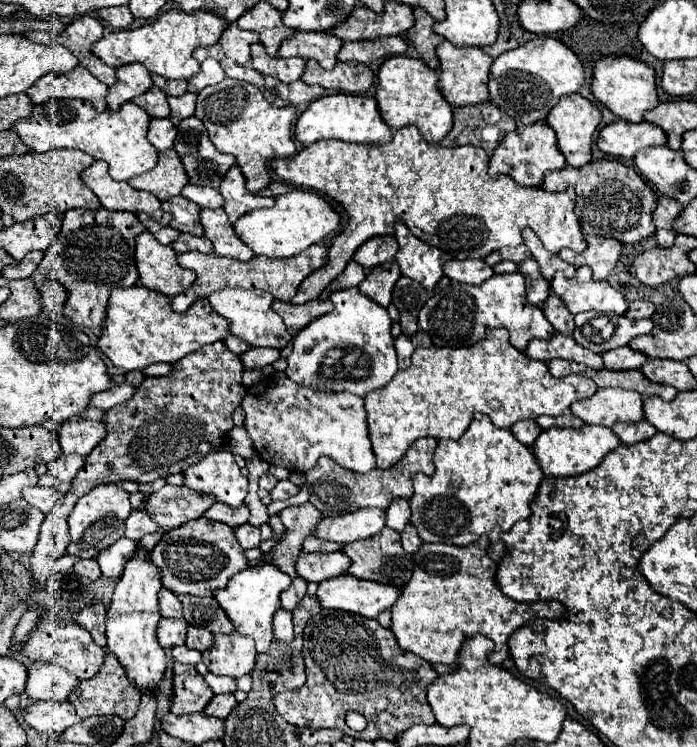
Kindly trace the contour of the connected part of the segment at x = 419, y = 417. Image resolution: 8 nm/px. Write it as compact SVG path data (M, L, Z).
M504 327L488 329L484 339L470 347L420 347L412 353L412 365L408 369L398 371L386 387L376 389L364 397L364 409L368 415L366 421L372 449L376 455L376 467L390 469L392 465L396 465L406 453L406 449L420 437L430 435L434 439L458 439L468 429L472 413L476 411L486 413L496 427L510 429L516 421L522 419L536 419L540 415L558 417L574 401L592 397L596 389L596 383L584 375L568 375L560 379L552 377L544 361L528 359L522 351L510 345L508 331Z

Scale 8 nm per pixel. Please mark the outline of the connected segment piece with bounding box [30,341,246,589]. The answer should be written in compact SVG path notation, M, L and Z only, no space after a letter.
M218 341L172 363L168 375L146 377L128 401L104 411L104 441L92 449L80 473L72 479L70 491L44 519L40 539L30 555L30 575L34 585L42 589L52 577L54 563L66 553L70 541L66 519L84 493L100 483L150 483L158 477L164 479L172 473L182 473L224 443L224 433L234 427L232 413L240 407L244 393L246 387L242 385L242 363L238 355Z

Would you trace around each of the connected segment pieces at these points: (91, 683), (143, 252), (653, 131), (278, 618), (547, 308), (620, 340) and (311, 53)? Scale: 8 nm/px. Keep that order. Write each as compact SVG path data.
M110 651L106 653L106 661L102 665L102 669L96 673L96 677L88 679L88 681L80 681L80 685L76 689L72 689L68 701L74 705L76 713L86 719L90 715L118 715L124 721L134 717L138 703L140 703L140 691L136 691L136 687L132 685L132 681L128 681L128 675L124 673L124 667L120 665L120 661L116 659L116 655L112 655Z
M148 231L140 233L136 239L134 259L140 275L140 285L162 295L174 297L194 283L196 275L176 263L176 251L172 247L160 245Z
M614 121L602 129L596 145L606 155L632 159L634 151L642 147L666 145L666 137L658 125L652 125L648 121L642 123Z
M278 609L274 615L274 637L282 643L292 641L294 633L292 633L292 613L288 613L286 609Z
M550 295L544 305L542 305L542 313L544 317L550 321L550 325L564 335L572 335L574 331L574 315L566 309L566 305L562 301L558 301L556 295Z
M614 315L614 317L612 317L612 323L616 325L614 335L612 335L608 341L602 341L600 345L594 345L594 343L590 343L588 339L584 339L582 333L580 333L580 329L574 331L574 339L576 339L582 347L586 347L586 349L590 349L590 351L594 351L594 353L604 353L604 351L608 351L608 349L618 349L618 347L628 345L630 339L634 339L634 337L638 337L638 335L644 335L644 333L650 333L652 327L654 327L654 323L652 323L650 319L632 321L632 319L626 319L624 315Z
M294 31L280 49L278 55L284 59L302 57L302 59L316 59L322 69L332 69L336 65L336 55L342 47L338 37L330 37L320 31Z

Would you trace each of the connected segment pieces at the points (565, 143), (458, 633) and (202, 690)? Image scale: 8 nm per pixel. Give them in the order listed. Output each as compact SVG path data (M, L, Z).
M574 93L574 95L564 95L550 109L550 113L548 113L544 123L554 129L556 137L558 137L558 149L566 157L566 163L572 165L572 167L582 167L582 165L586 165L592 159L592 153L590 153L592 133L596 131L600 119L602 119L602 113L594 107L594 103L590 103L588 99L584 99L578 93Z
M488 539L458 547L448 543L424 543L412 555L414 571L408 585L392 605L392 625L390 631L396 635L400 649L422 657L428 663L456 665L462 641L482 633L494 641L494 653L488 655L492 665L502 665L508 655L508 637L526 625L530 619L546 617L558 619L566 615L562 603L558 601L536 601L518 603L506 597L496 581L496 561L488 557Z
M174 663L174 679L172 679L172 705L170 711L176 715L198 713L212 699L212 689L206 685L204 677L196 673L192 665Z

